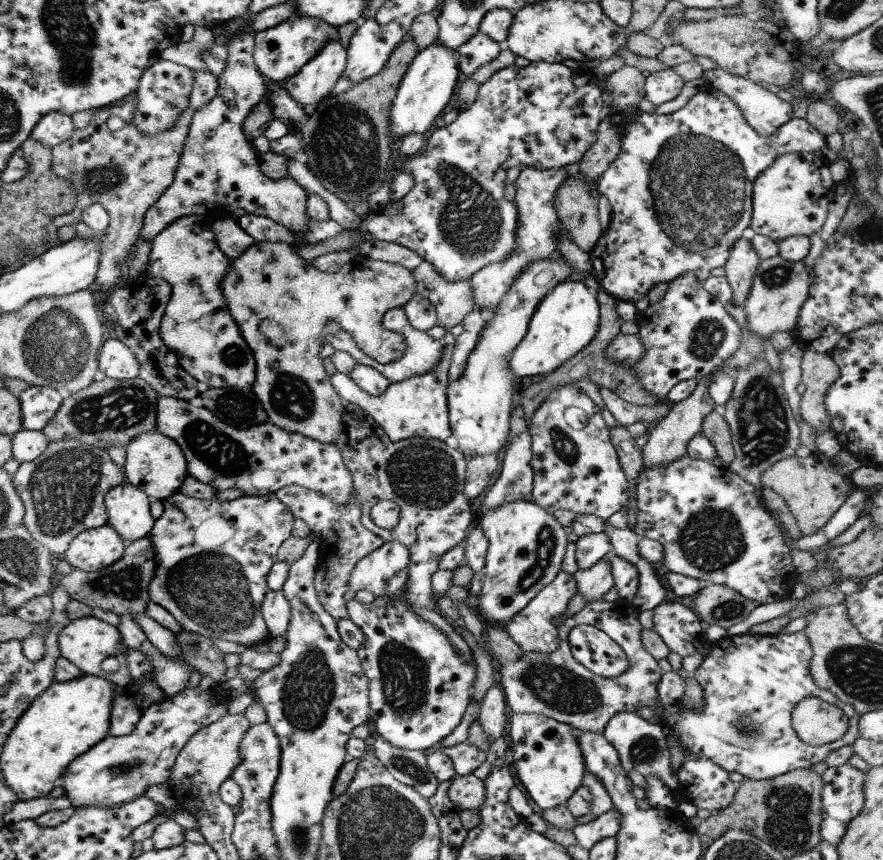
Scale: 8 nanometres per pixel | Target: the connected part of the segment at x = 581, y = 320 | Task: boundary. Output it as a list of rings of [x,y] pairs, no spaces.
[[[569,278],[557,284],[538,305],[532,315],[528,332],[511,352],[509,365],[521,383],[551,373],[563,362],[578,354],[597,335],[601,319],[596,294],[582,281]]]

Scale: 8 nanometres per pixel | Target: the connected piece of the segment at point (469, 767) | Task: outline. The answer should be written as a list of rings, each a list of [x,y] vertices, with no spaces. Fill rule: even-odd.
[[[464,741],[458,745],[448,748],[430,748],[426,750],[426,754],[434,751],[445,752],[451,759],[458,776],[466,776],[473,772],[487,760],[487,752],[480,750],[474,744]]]

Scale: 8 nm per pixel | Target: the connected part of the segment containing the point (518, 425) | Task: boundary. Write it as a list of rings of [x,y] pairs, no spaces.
[[[517,402],[510,415],[509,441],[506,445],[506,452],[502,459],[502,469],[491,483],[491,488],[486,493],[485,501],[480,515],[487,513],[489,510],[512,501],[527,500],[532,501],[533,476],[534,471],[531,467],[532,451],[531,436],[528,430],[525,412]]]

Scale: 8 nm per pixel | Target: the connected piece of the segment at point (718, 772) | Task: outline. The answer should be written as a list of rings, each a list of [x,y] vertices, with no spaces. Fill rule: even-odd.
[[[710,759],[686,760],[678,772],[678,792],[683,800],[692,802],[699,808],[707,808],[712,813],[724,810],[732,804],[738,785],[730,778],[729,772],[713,763]]]

